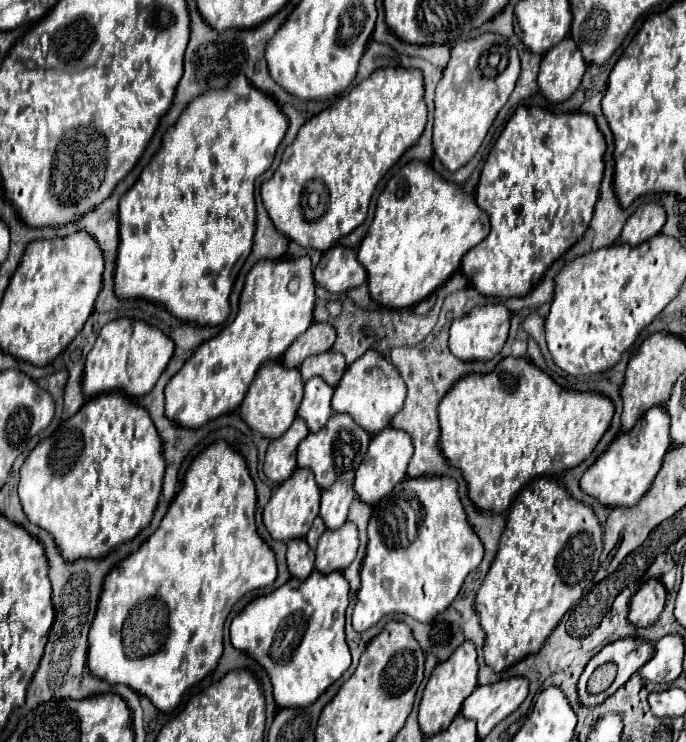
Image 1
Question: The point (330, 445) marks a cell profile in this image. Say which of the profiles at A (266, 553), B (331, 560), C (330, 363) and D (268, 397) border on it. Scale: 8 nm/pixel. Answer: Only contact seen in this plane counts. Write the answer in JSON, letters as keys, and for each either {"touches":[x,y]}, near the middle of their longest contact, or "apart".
{"A":"apart","B":"apart","C":"apart","D":"apart"}

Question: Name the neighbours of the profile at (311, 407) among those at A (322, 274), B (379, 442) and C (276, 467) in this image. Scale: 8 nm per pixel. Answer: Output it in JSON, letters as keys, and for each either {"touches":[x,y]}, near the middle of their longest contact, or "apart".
{"A":"apart","B":"apart","C":{"touches":[305,422]}}

